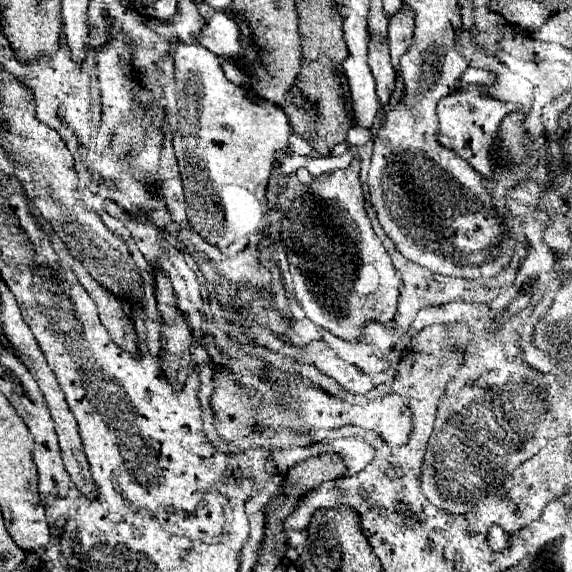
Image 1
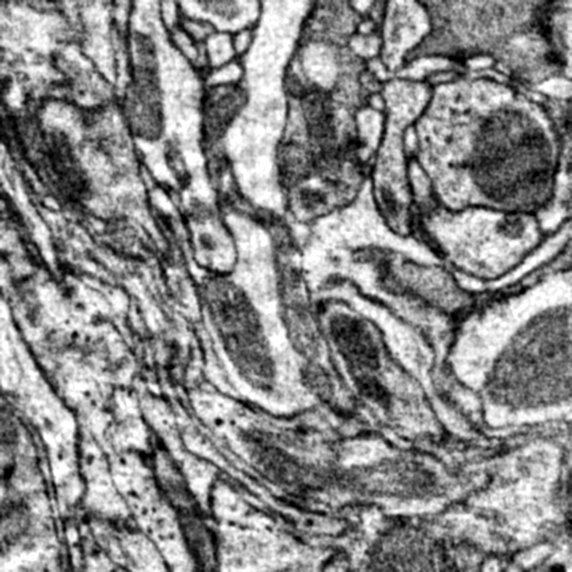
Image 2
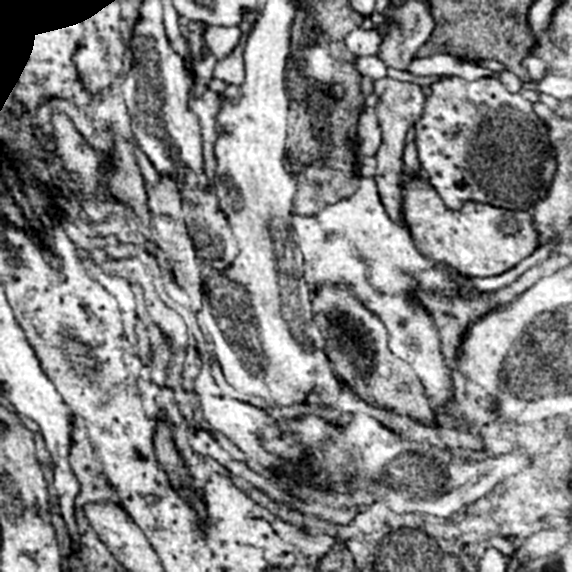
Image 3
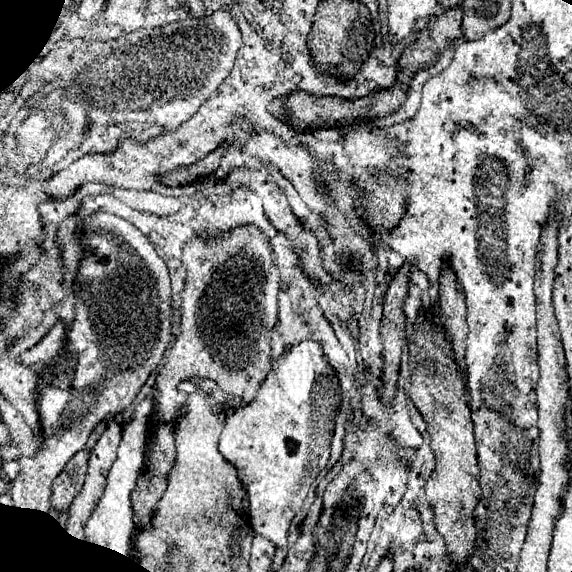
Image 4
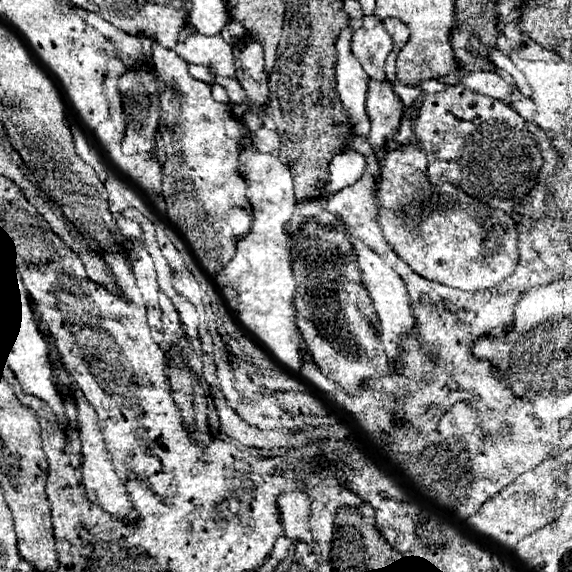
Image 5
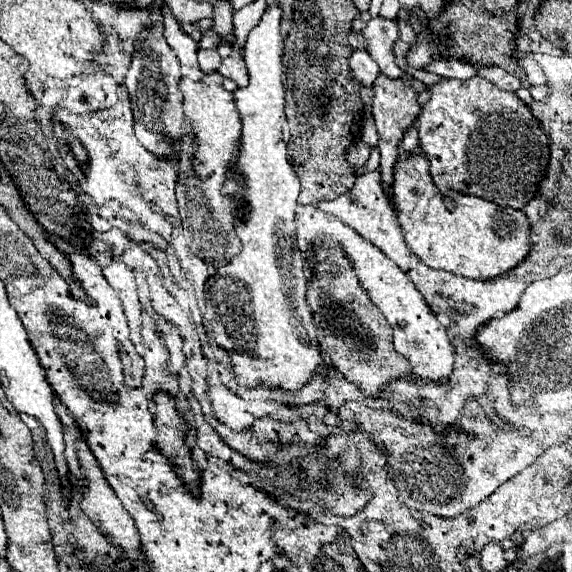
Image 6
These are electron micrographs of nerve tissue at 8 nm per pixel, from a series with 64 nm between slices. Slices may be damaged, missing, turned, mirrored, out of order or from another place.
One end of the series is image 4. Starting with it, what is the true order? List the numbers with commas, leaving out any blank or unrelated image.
4, 1, 5, 6, 3, 2

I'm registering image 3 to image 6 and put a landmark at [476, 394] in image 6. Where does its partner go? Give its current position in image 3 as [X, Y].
[476, 394]

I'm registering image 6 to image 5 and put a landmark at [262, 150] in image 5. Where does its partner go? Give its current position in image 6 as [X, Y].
[272, 140]

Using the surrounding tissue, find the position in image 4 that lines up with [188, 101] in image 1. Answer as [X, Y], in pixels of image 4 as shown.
[298, 495]

